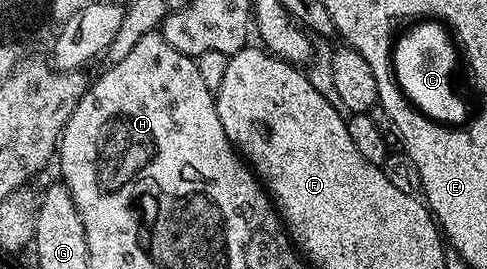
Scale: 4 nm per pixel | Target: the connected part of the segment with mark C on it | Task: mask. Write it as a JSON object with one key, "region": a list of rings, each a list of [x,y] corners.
{"region":[[[421,19],[410,25],[413,26],[402,37],[400,34],[396,38],[392,48],[391,69],[397,83],[406,98],[426,117],[454,127],[460,126],[470,116],[461,81],[457,78],[457,72],[463,69],[462,50],[440,20]]]}

